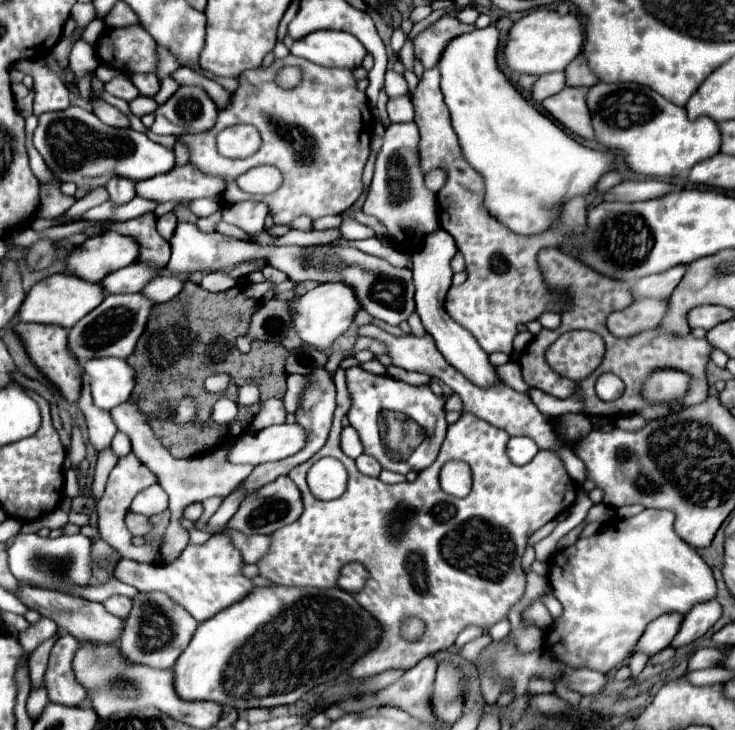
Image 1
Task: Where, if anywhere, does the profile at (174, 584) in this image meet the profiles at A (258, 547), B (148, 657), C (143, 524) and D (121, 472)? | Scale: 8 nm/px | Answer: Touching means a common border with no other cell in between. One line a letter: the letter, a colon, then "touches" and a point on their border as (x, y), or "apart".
A: touches (235, 546)
B: touches (174, 602)
C: apart
D: touches (139, 562)

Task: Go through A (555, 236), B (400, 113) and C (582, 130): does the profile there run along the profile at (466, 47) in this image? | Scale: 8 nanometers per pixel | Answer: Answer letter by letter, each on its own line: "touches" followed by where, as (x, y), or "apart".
A: touches (482, 175)
B: apart
C: touches (561, 126)

